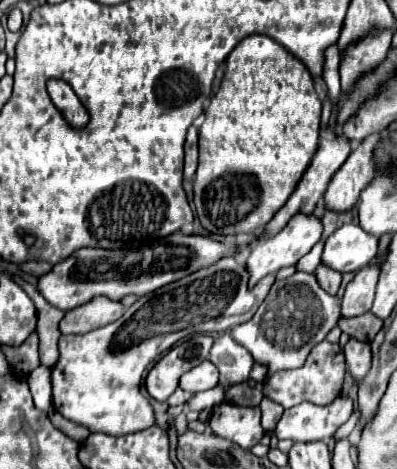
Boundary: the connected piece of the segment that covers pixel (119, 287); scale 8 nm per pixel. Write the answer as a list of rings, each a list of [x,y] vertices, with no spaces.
[[[173,233],[169,237],[163,237],[145,249],[119,249],[119,251],[79,249],[63,263],[57,263],[53,271],[43,275],[39,279],[37,289],[51,305],[63,311],[81,307],[99,295],[105,295],[113,301],[119,301],[125,295],[141,297],[167,283],[191,275],[191,271],[217,263],[219,259],[231,255],[233,249],[235,247],[227,249],[223,243],[203,235],[183,235],[183,233]]]

